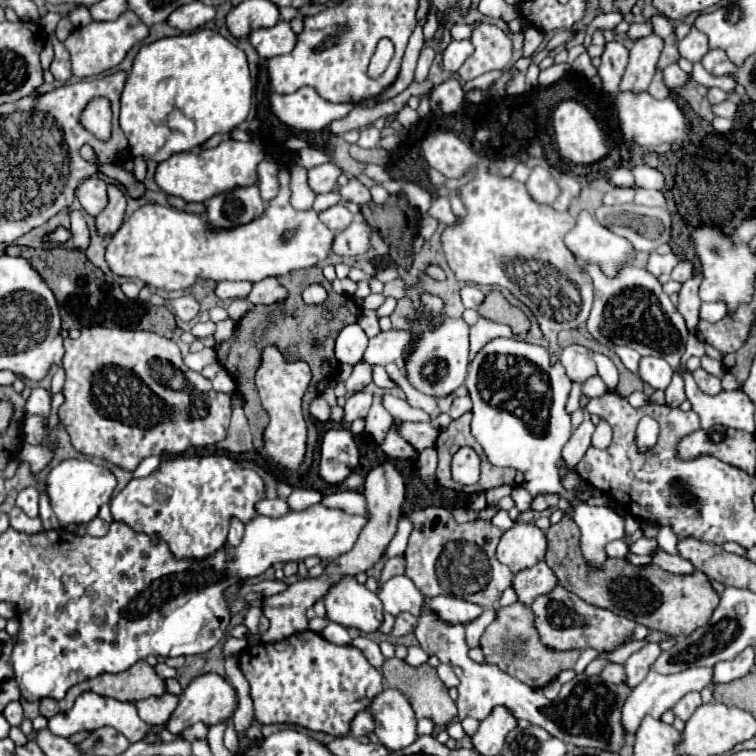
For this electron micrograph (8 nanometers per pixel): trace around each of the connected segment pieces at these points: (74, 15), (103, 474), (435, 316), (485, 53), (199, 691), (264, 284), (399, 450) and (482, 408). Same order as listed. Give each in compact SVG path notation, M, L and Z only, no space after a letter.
M79 6L77 10L69 12L69 20L73 22L73 26L85 26L85 24L93 22L93 18L89 14L89 8L85 8L85 6Z
M63 460L55 468L51 468L45 480L41 482L61 526L87 524L89 520L93 520L97 516L99 506L109 502L115 484L117 482L111 470L103 464L93 464L91 460Z
M423 292L419 296L419 304L415 306L415 316L409 320L409 332L411 342L405 348L405 354L411 354L415 350L415 340L421 338L423 332L435 330L437 322L445 318L445 302L429 292Z
M473 22L473 34L469 42L475 46L475 52L457 70L461 82L473 80L489 70L505 70L511 66L511 38L497 26L489 22Z
M203 674L187 686L183 696L179 698L179 706L175 708L175 712L171 714L171 718L167 720L165 726L171 734L181 734L185 728L189 728L197 722L203 722L205 726L215 726L219 722L227 722L233 718L235 710L237 710L235 688L225 678L221 678L217 674Z
M265 278L253 284L253 290L247 296L249 304L273 304L277 300L283 300L287 296L287 290L279 284L277 278Z
M389 430L385 442L381 444L381 450L391 458L401 458L401 460L411 460L411 462L419 458L419 452L409 442L399 438L399 434L395 434L393 430Z
M493 338L473 358L465 386L473 400L471 434L483 446L489 462L493 466L509 466L523 472L523 486L529 490L531 496L559 492L562 497L571 501L576 493L563 489L557 472L561 450L571 436L571 420L565 412L571 382L563 374L561 362L551 362L549 350L539 344L529 344L517 338Z

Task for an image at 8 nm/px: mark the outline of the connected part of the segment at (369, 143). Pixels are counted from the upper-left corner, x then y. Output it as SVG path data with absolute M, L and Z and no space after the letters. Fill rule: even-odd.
M371 124L371 126L361 128L361 138L359 138L357 144L361 148L375 148L379 144L379 138L381 138L381 130Z

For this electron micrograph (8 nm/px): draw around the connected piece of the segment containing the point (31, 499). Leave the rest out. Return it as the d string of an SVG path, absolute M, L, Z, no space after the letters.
M25 488L17 496L17 506L29 516L37 518L39 514L39 490L37 488Z

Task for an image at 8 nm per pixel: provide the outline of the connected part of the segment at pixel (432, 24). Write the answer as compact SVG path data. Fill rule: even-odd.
M429 6L427 8L427 18L425 18L425 26L423 26L423 34L425 40L429 40L433 34L437 32L437 16L435 16L435 8Z

